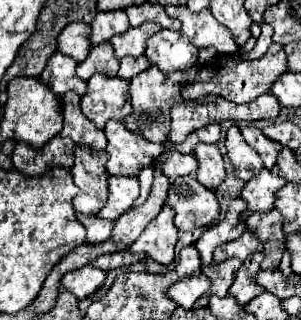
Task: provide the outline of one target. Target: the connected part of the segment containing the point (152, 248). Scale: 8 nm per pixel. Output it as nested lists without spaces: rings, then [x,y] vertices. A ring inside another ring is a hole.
[[[164,205],[162,211],[148,223],[142,235],[132,243],[132,253],[146,253],[150,259],[170,265],[174,261],[174,245],[176,245],[176,227],[174,227],[174,211]]]

